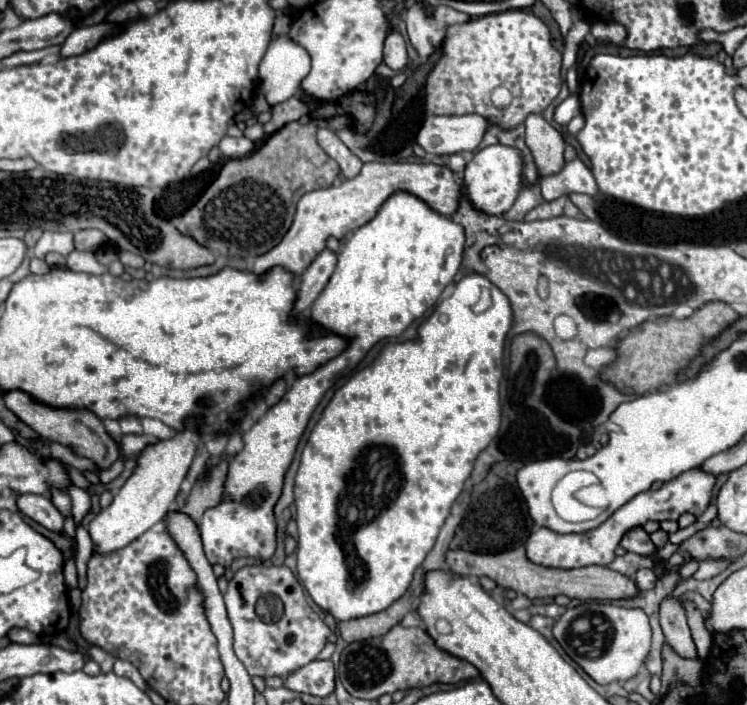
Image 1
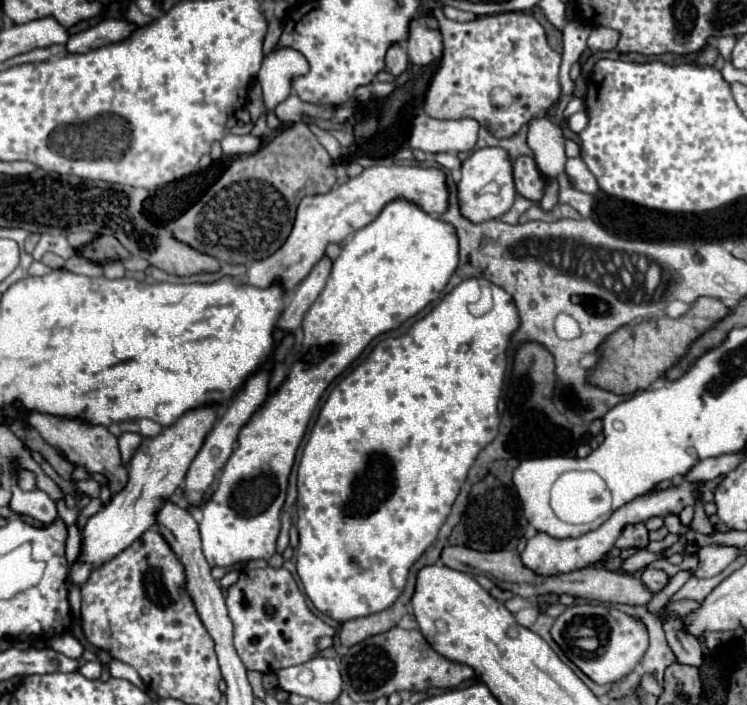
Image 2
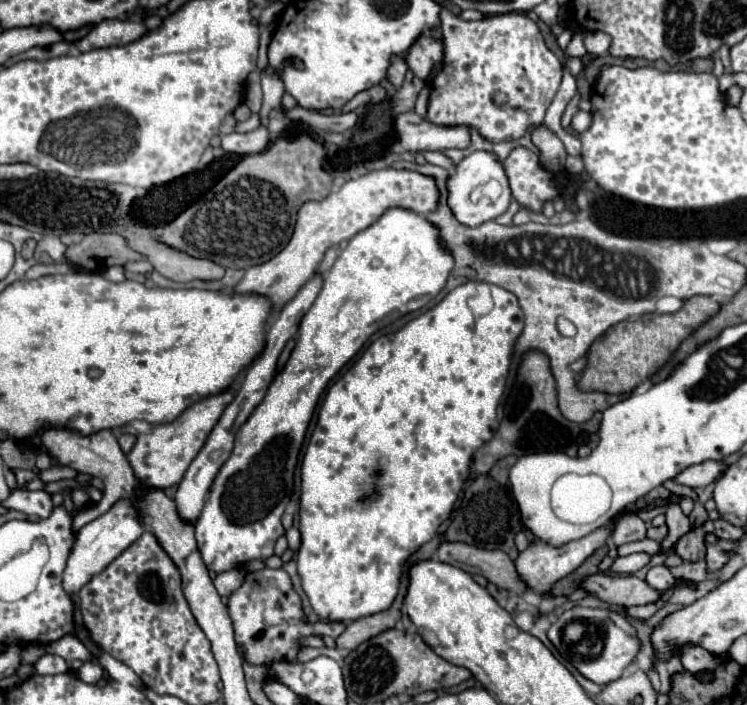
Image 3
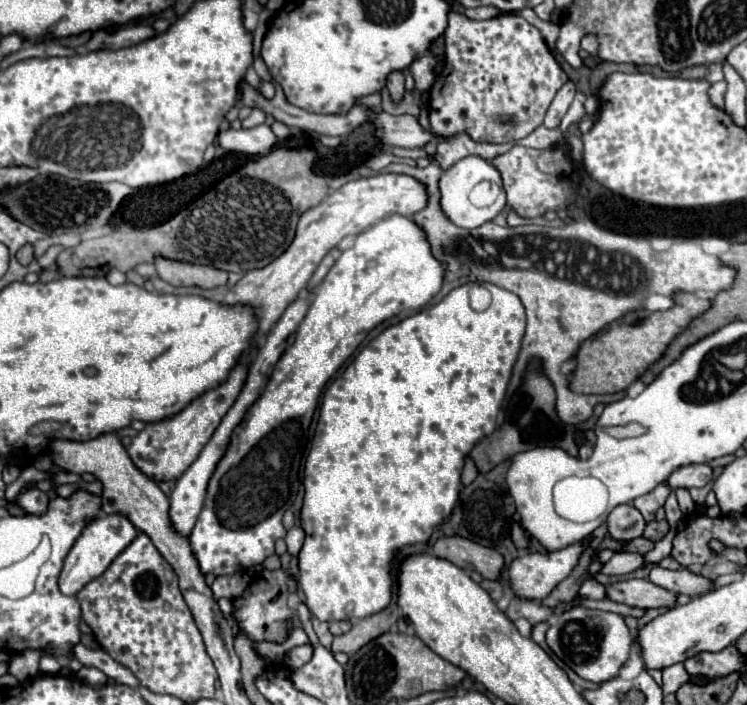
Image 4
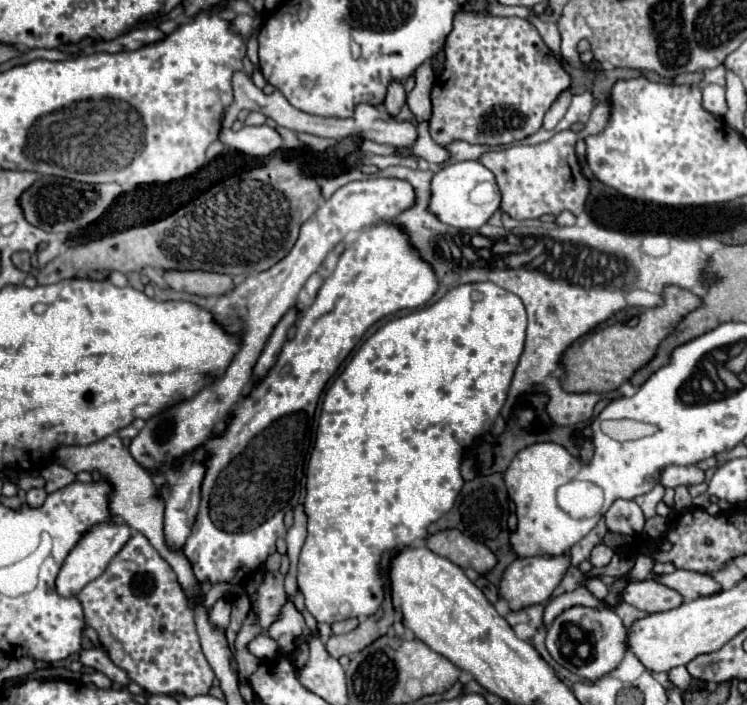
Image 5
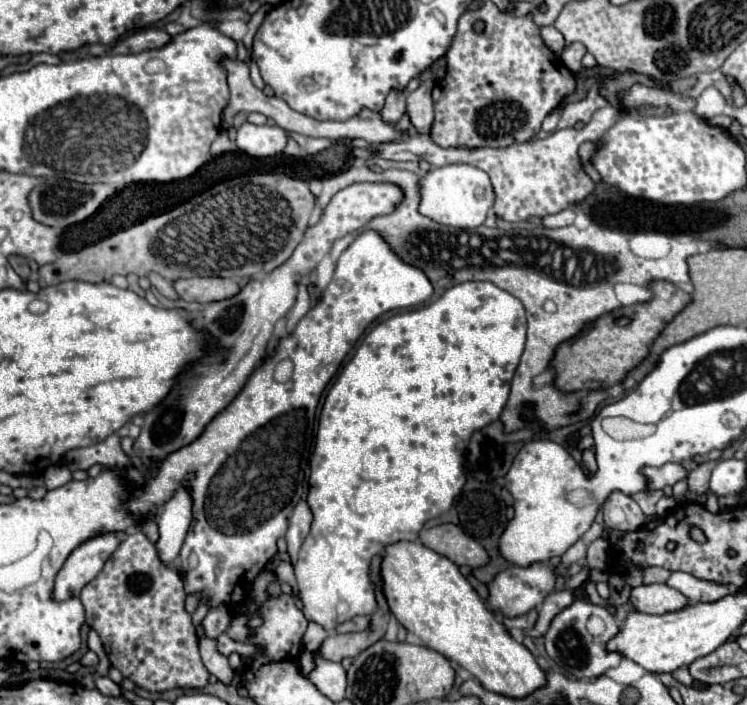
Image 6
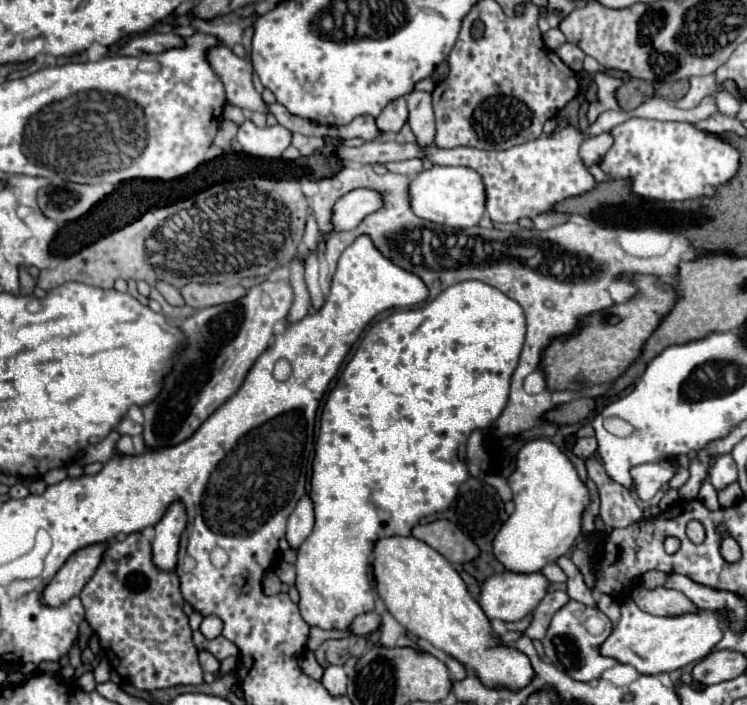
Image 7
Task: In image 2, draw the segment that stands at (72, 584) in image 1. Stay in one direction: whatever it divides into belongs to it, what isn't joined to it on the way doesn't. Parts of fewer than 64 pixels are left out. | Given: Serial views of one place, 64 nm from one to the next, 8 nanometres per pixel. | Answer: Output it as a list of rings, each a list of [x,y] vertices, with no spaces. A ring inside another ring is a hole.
[[[72,524],[68,528],[68,540],[66,540],[66,560],[68,560],[68,566],[72,566],[76,562],[80,554],[80,532],[76,528],[76,524]]]

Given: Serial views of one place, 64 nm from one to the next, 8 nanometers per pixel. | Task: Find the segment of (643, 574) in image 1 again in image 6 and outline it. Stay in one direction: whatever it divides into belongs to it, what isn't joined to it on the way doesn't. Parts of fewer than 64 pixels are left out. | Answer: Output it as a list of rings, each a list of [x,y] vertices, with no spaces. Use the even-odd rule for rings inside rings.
[[[672,572],[672,576],[666,580],[670,588],[676,588],[682,592],[690,602],[696,600],[720,600],[720,596],[726,596],[730,590],[724,584],[700,580],[688,572]]]

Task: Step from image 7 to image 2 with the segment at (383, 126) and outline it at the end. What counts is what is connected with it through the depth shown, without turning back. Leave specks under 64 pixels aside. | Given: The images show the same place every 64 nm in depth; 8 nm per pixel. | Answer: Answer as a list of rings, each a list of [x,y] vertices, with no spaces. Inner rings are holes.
[[[392,44],[386,52],[386,70],[394,74],[396,78],[406,70],[408,66],[408,54],[402,44]]]

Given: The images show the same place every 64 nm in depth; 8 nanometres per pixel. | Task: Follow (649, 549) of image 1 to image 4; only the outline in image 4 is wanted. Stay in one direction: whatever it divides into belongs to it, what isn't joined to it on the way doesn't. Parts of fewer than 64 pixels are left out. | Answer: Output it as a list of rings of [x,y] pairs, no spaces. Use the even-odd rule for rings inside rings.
[[[628,504],[616,506],[610,516],[608,516],[608,532],[614,540],[622,540],[628,542],[632,538],[640,538],[644,532],[644,518],[642,514]]]

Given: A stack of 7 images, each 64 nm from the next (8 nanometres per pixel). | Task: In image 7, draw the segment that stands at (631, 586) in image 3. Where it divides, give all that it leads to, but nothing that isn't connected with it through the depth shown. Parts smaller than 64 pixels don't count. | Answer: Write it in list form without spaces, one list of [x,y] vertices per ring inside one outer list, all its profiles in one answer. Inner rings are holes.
[[[636,586],[632,590],[632,600],[640,610],[654,616],[680,616],[680,612],[692,612],[692,608],[696,608],[682,592],[664,586],[652,590]]]

